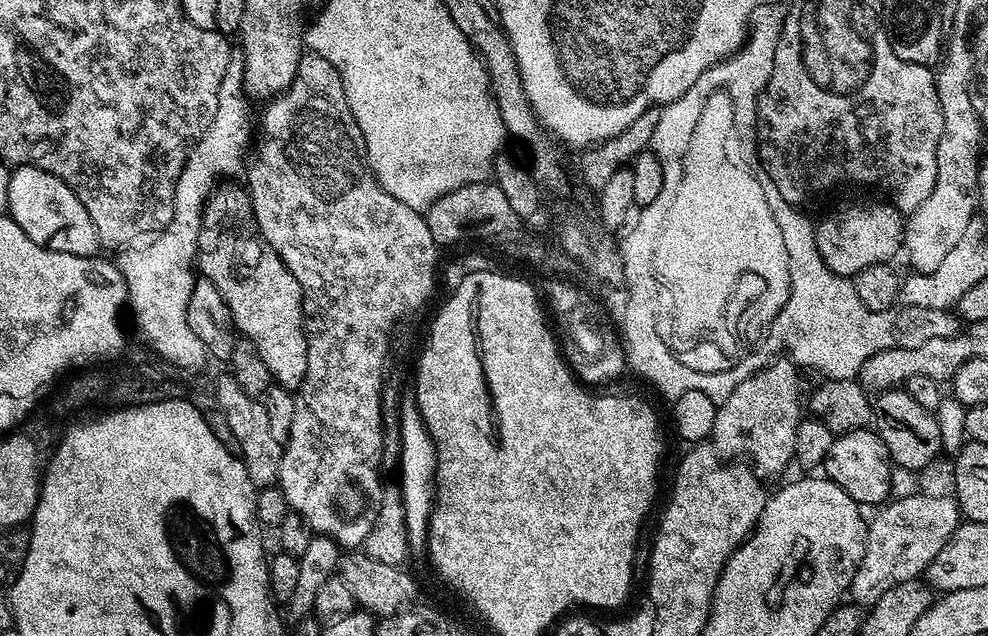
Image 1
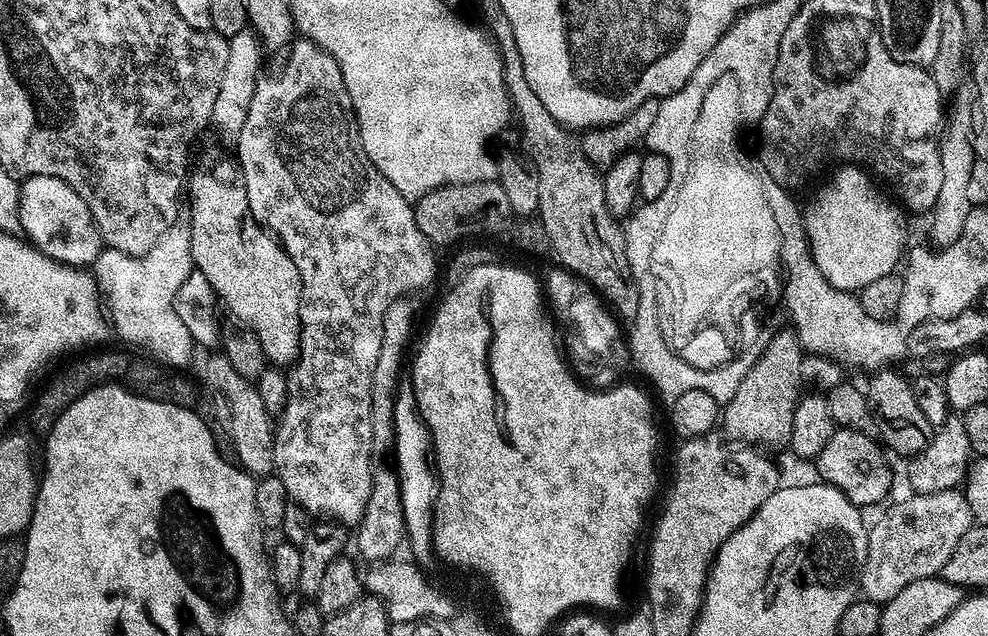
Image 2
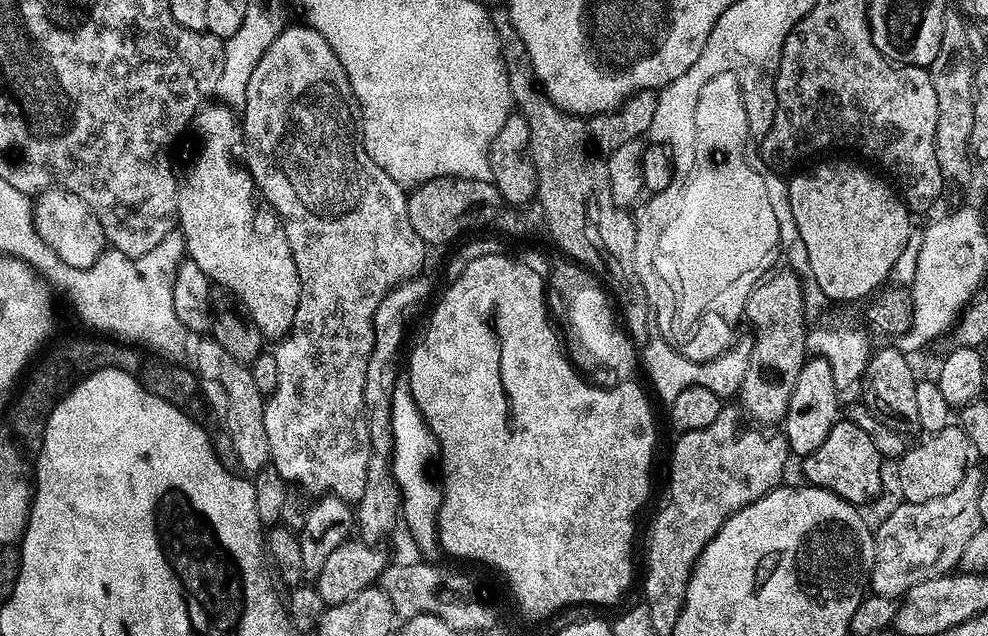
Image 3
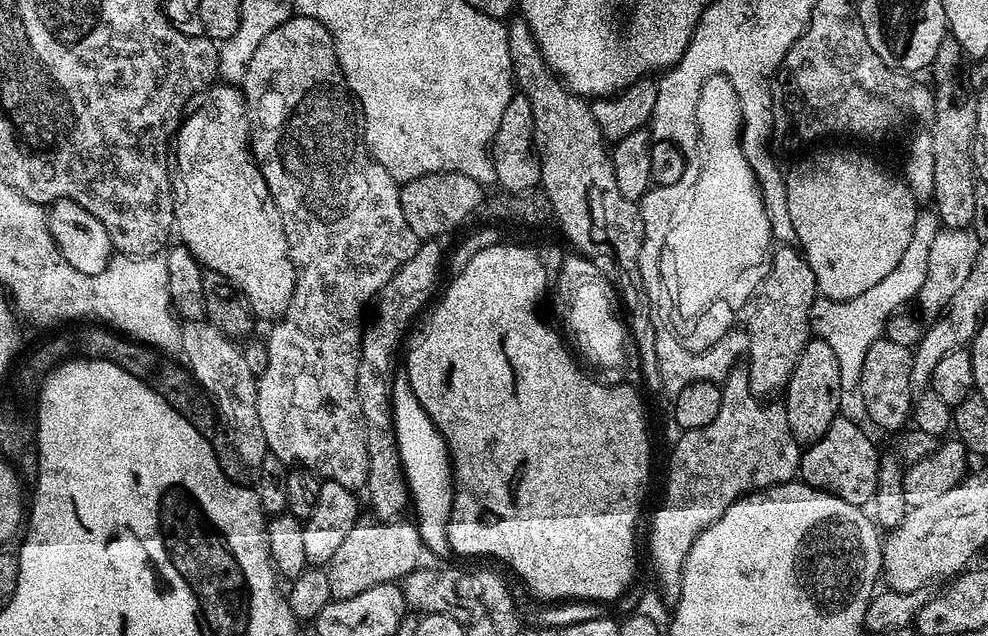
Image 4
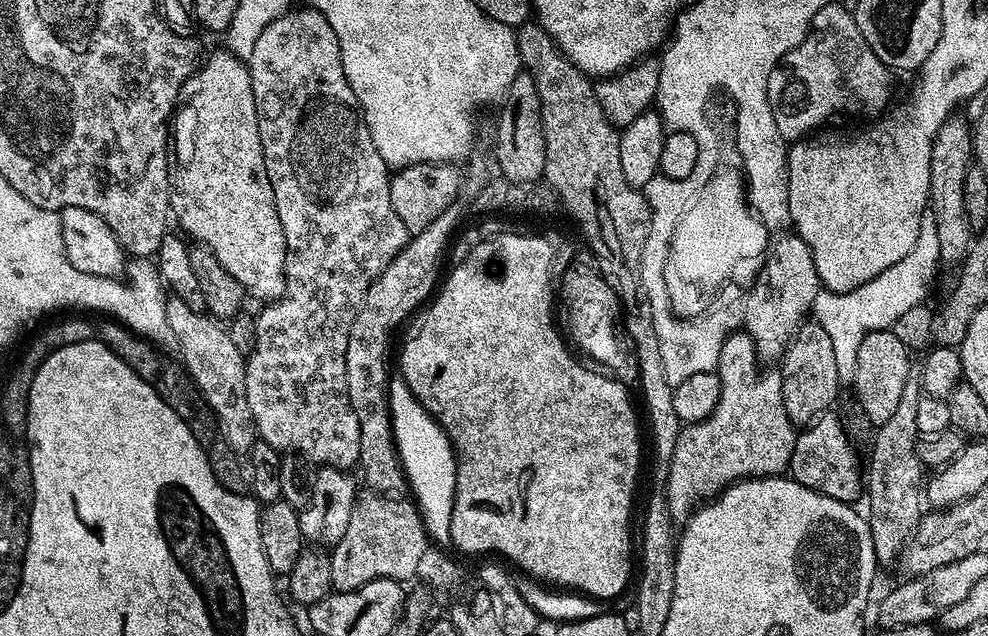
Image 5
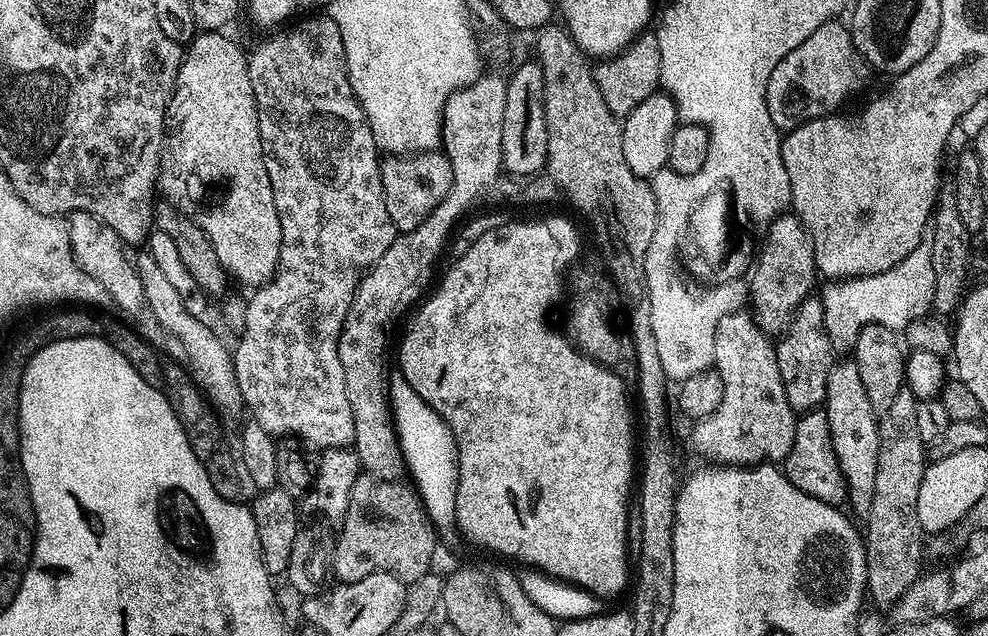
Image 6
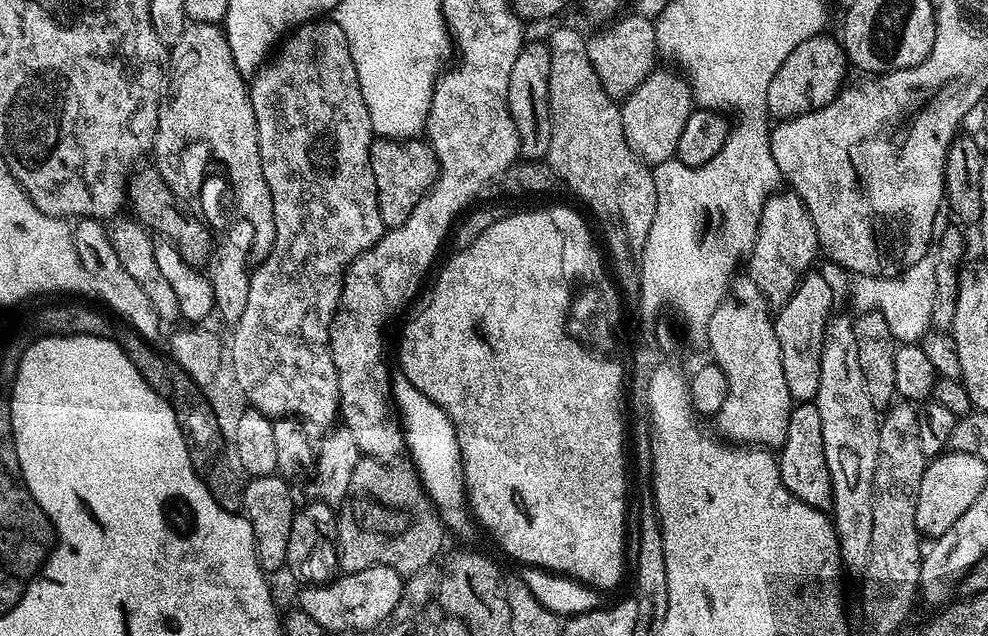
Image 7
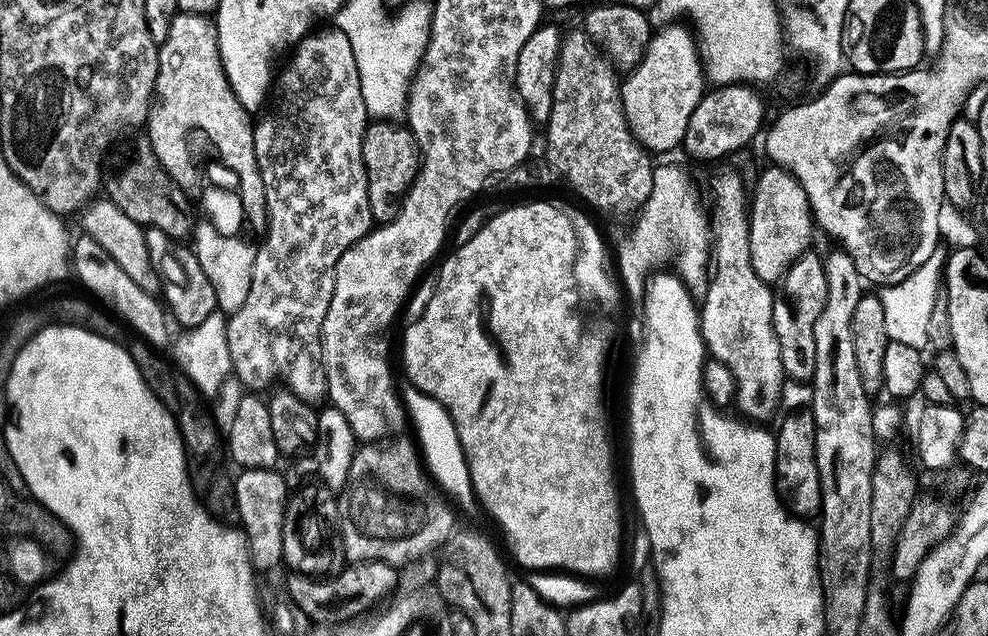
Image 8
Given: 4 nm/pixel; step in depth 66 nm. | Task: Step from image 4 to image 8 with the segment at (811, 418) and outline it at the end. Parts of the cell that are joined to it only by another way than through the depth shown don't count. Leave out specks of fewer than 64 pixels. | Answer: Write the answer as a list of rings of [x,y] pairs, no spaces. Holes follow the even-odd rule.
[[[809,250],[800,255],[800,259],[790,266],[778,288],[778,295],[772,301],[772,325],[778,338],[778,354],[782,354],[782,370],[789,381],[811,381],[814,374],[814,322],[818,322],[818,314],[822,314],[822,306],[826,306],[826,270],[821,253]]]

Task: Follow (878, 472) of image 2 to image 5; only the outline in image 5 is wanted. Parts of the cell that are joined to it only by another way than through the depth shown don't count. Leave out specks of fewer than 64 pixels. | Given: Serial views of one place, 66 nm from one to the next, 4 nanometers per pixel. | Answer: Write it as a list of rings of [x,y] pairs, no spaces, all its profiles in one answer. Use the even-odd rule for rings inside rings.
[[[829,410],[823,412],[818,419],[812,421],[811,424],[801,427],[799,429],[796,441],[794,442],[794,454],[790,454],[790,462],[788,463],[788,472],[790,473],[791,479],[796,480],[802,486],[806,486],[810,490],[814,490],[818,494],[822,494],[826,498],[834,498],[838,502],[842,502],[843,504],[850,504],[855,505],[857,503],[856,499],[861,499],[862,493],[865,491],[866,488],[866,480],[865,477],[862,475],[862,466],[860,470],[860,460],[856,457],[856,448],[852,445],[852,440],[848,437],[848,432],[844,429],[844,424],[842,421],[839,420],[838,417],[835,416],[835,411]]]

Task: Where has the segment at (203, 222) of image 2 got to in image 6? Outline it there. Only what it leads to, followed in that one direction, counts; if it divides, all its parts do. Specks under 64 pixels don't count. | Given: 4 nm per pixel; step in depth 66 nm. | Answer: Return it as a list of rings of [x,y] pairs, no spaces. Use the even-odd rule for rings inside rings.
[[[197,31],[187,45],[172,97],[176,99],[176,120],[180,120],[180,140],[184,140],[184,160],[188,160],[204,180],[224,180],[224,184],[228,184],[228,200],[224,200],[224,208],[216,208],[216,212],[204,220],[202,230],[206,230],[210,242],[214,242],[218,262],[222,262],[233,281],[259,286],[271,280],[278,266],[278,254],[282,250],[282,222],[278,222],[278,206],[274,206],[274,190],[270,186],[270,174],[266,174],[254,86],[248,73],[248,56],[224,35],[228,34]]]

